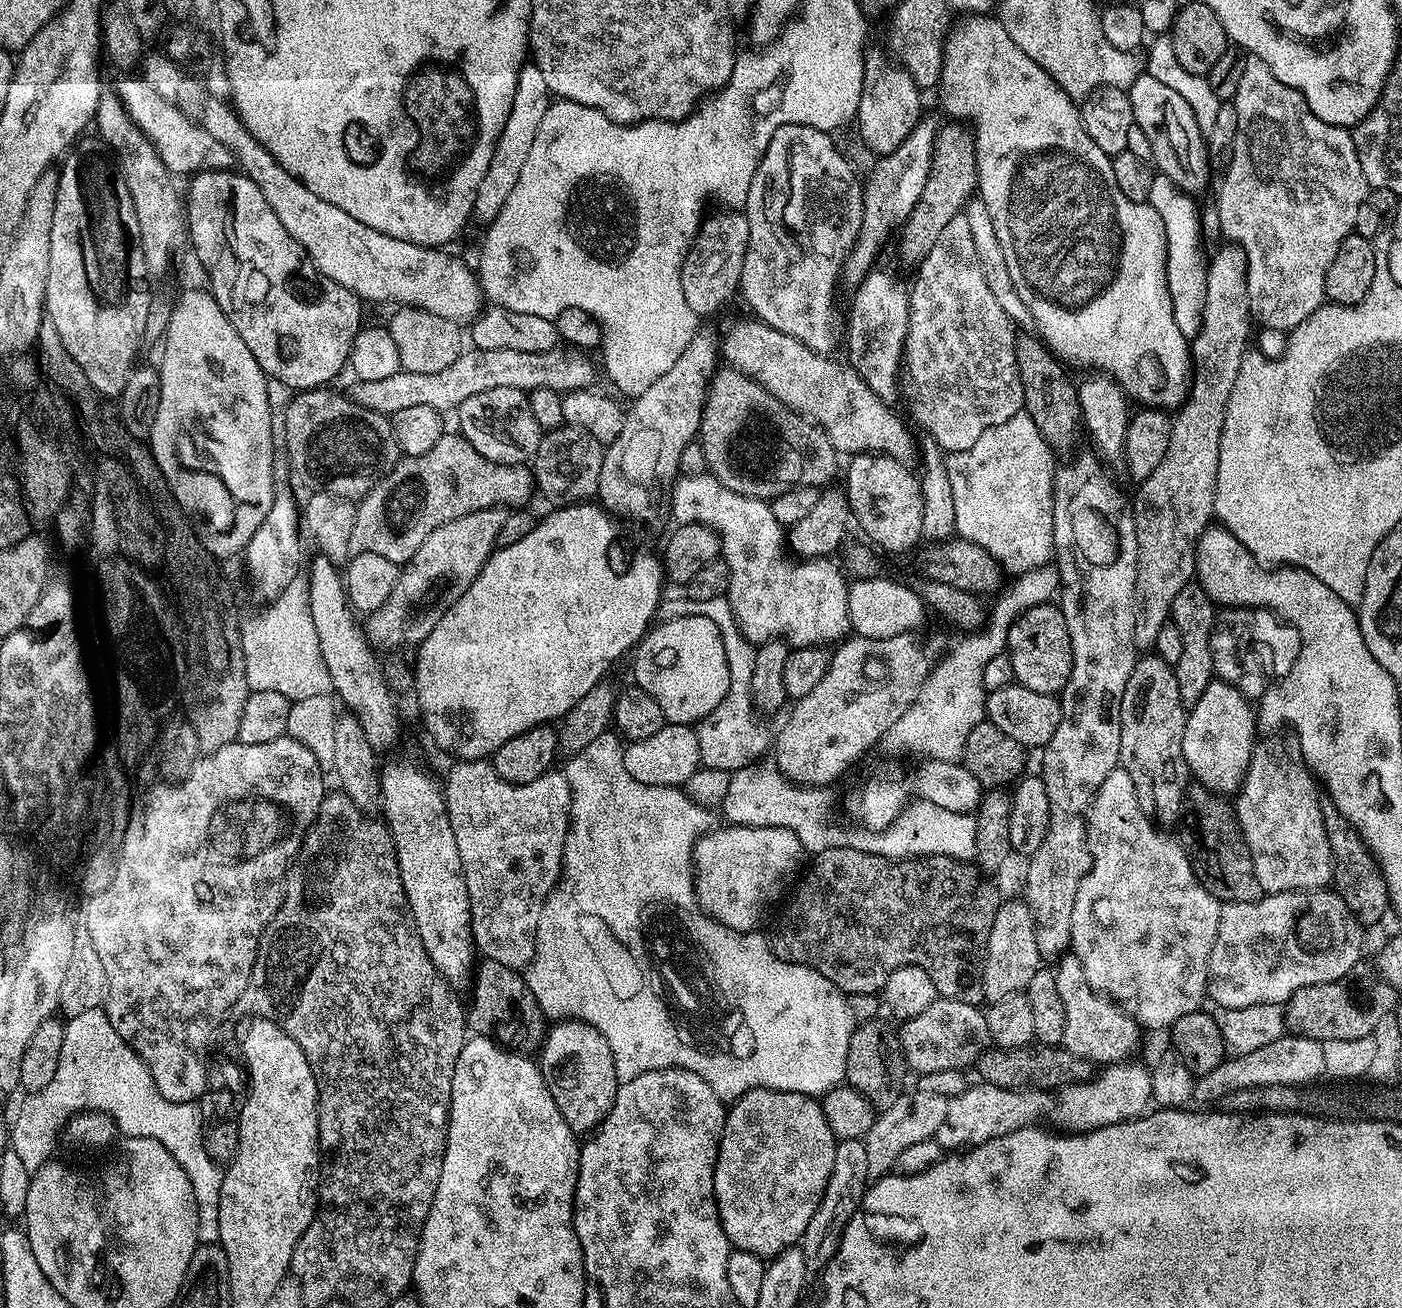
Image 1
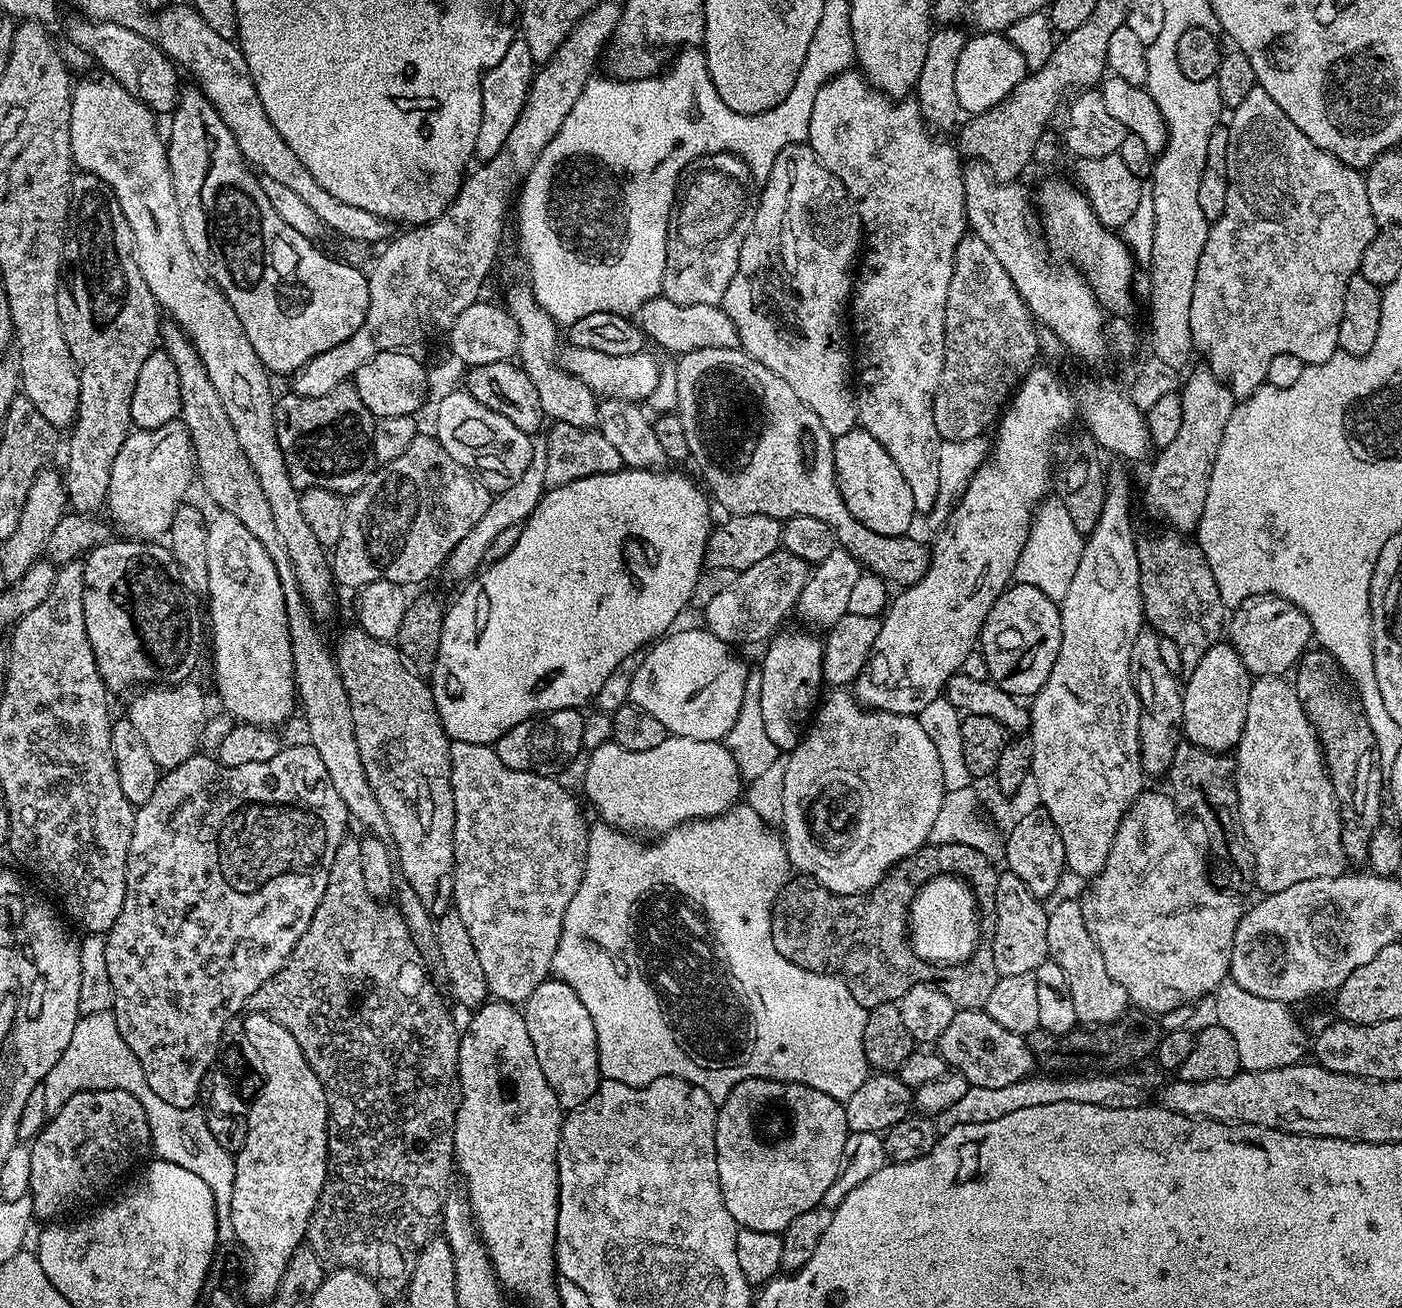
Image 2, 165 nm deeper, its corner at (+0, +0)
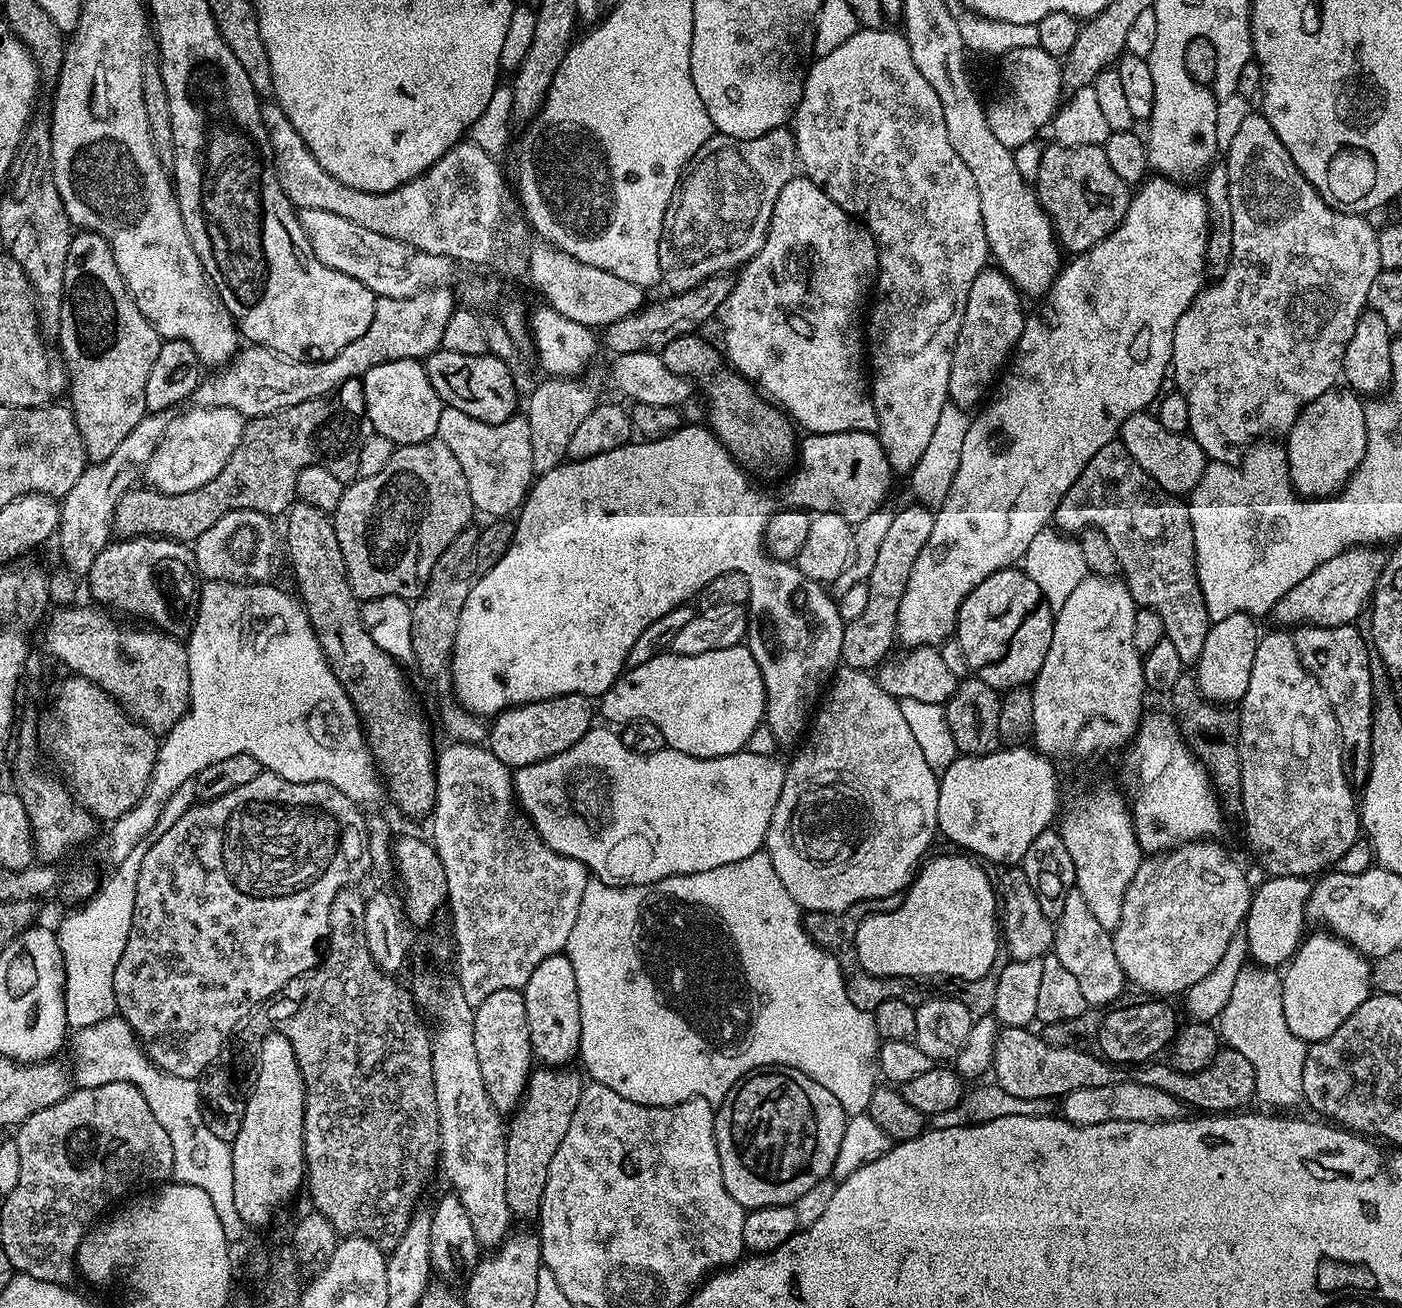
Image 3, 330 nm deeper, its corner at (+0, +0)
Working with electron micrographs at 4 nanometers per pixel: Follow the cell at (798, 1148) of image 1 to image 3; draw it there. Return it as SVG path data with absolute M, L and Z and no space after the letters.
M770 1064L766 1068L755 1068L752 1072L747 1072L726 1094L726 1098L721 1100L715 1109L716 1114L716 1145L718 1146L718 1158L722 1162L722 1182L726 1182L726 1190L742 1205L746 1210L761 1208L762 1206L782 1206L783 1204L795 1205L806 1190L811 1190L813 1186L818 1186L818 1182L829 1179L832 1175L834 1158L838 1158L838 1146L842 1142L842 1130L846 1130L848 1117L845 1116L838 1098L826 1090L826 1086L818 1086L814 1078L794 1070L790 1066L781 1064Z

